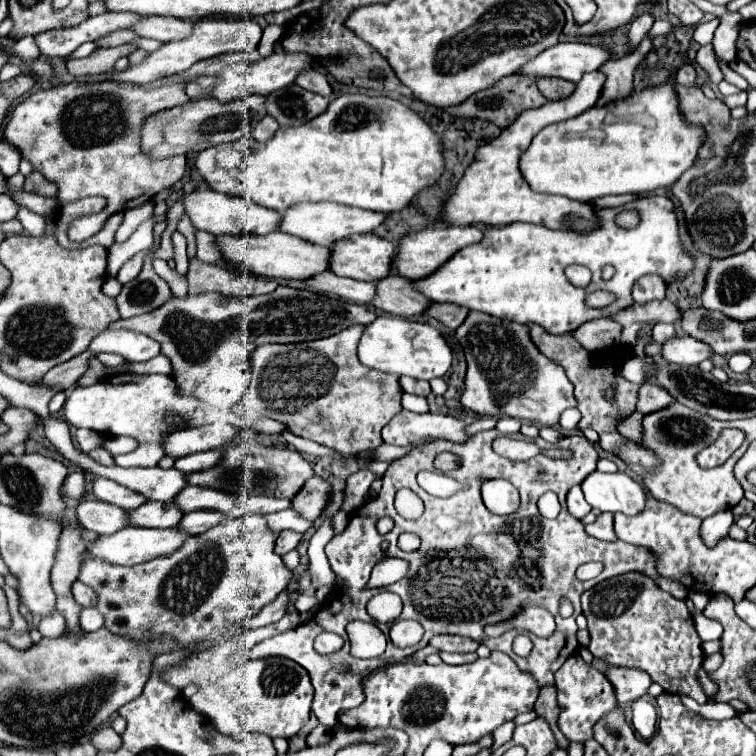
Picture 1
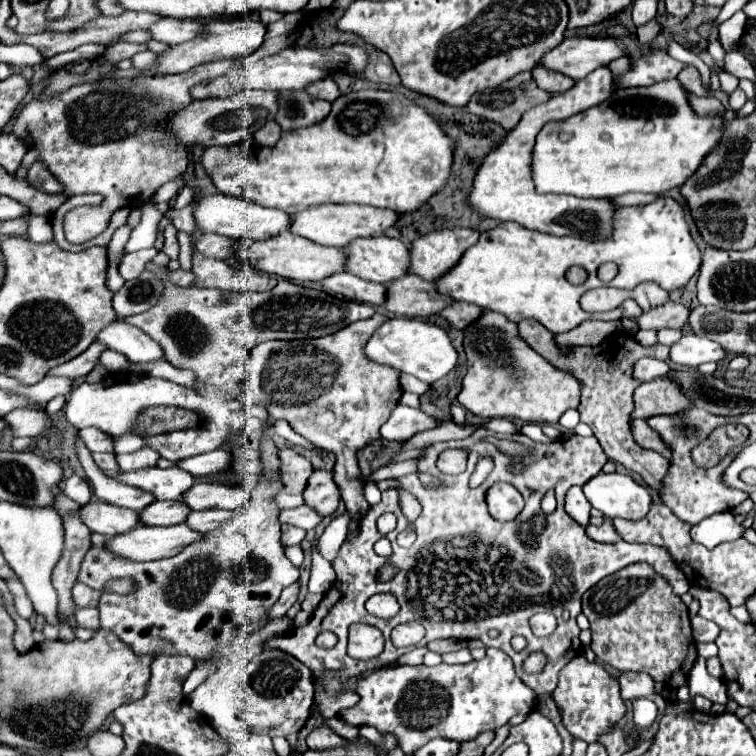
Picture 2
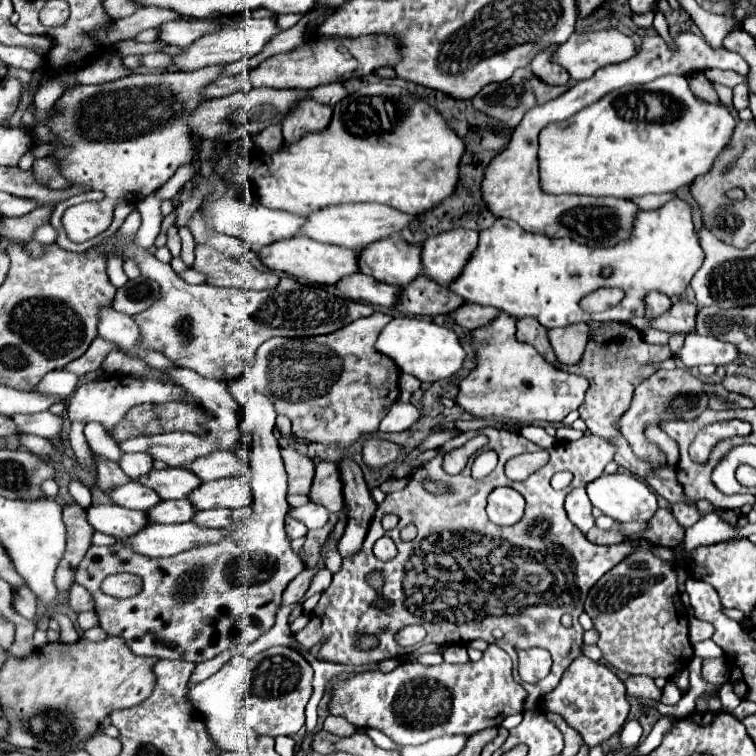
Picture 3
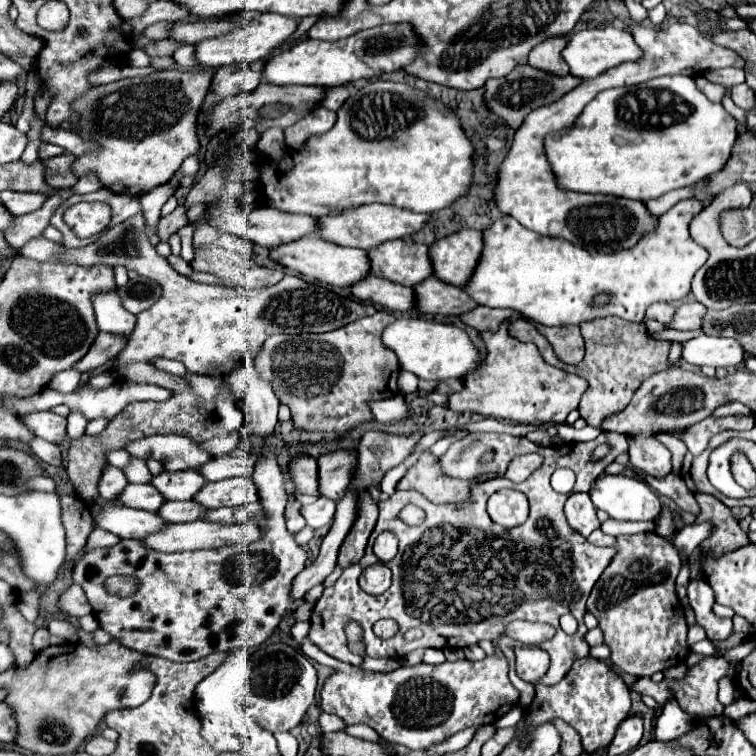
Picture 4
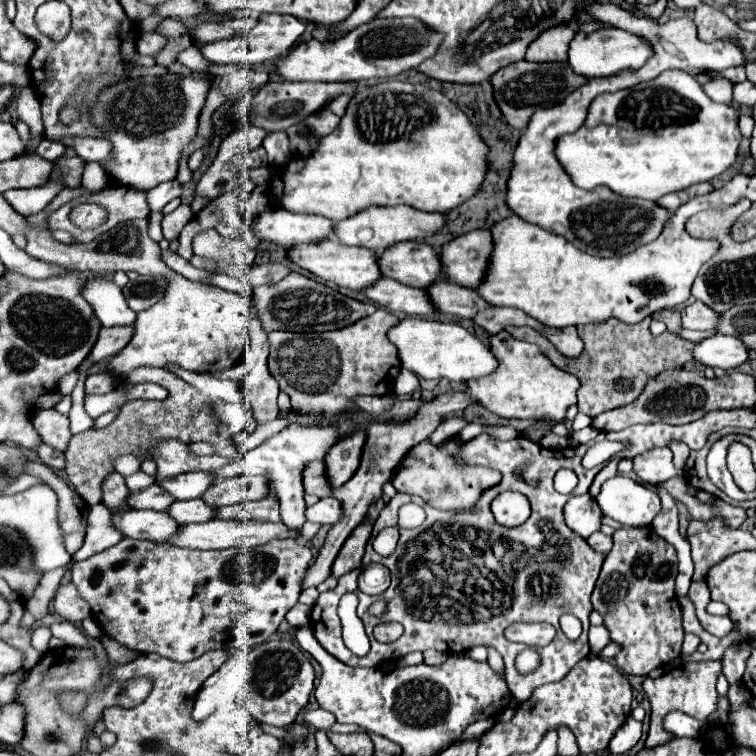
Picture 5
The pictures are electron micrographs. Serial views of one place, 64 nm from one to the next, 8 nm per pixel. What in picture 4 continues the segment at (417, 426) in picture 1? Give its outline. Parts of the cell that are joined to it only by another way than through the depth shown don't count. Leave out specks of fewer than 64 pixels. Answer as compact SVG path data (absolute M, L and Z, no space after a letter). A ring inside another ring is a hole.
M400 394L386 400L372 400L368 402L368 408L382 424L396 424L408 416L408 406Z

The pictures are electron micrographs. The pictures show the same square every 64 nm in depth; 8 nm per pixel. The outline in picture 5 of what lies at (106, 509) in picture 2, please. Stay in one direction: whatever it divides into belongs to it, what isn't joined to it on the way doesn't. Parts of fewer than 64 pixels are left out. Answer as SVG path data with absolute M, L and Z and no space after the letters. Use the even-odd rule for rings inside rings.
M134 508L116 510L114 524L128 538L152 540L152 542L170 540L180 528L180 524L174 518L170 518L166 512L134 510Z

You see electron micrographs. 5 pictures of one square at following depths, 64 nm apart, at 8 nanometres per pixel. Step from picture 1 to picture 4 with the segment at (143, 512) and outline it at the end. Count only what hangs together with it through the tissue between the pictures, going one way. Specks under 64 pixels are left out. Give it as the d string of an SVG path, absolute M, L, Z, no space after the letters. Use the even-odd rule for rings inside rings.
M186 500L186 502L166 502L158 514L166 522L194 522L194 520L204 520L204 506L198 504L196 500Z

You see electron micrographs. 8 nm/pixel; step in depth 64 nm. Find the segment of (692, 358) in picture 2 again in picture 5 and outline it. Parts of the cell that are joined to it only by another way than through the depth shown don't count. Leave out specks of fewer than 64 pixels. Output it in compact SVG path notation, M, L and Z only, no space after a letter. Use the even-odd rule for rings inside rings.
M722 334L696 342L692 354L696 356L696 362L722 370L734 370L744 362L748 362L750 358L746 344L738 336L722 336Z

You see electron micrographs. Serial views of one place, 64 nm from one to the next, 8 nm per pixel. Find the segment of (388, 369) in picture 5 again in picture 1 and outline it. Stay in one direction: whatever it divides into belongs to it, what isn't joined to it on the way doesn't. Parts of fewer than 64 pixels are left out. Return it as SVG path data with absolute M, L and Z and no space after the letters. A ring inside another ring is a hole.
M356 324L338 332L334 336L312 340L312 342L298 342L298 344L262 344L252 354L252 378L246 394L242 396L242 404L256 410L258 414L282 422L290 432L296 436L314 440L322 446L336 450L340 456L356 456L366 450L378 448L384 440L380 438L380 430L392 416L402 408L402 386L396 374L378 372L374 368L364 366L358 360L358 342L364 334L366 326Z

